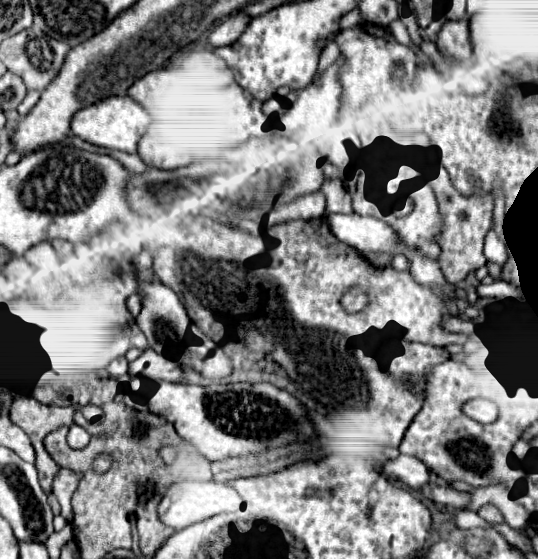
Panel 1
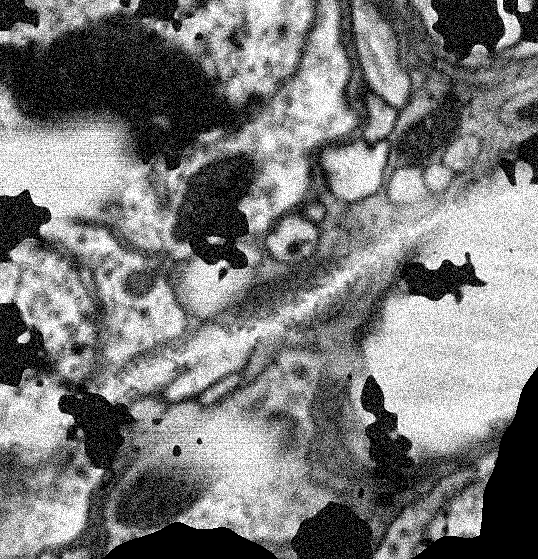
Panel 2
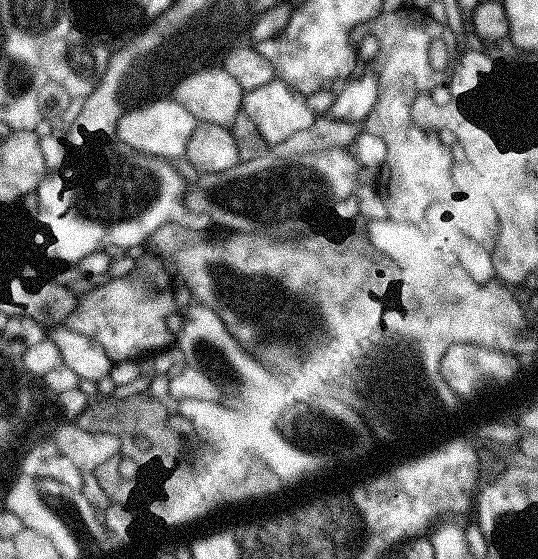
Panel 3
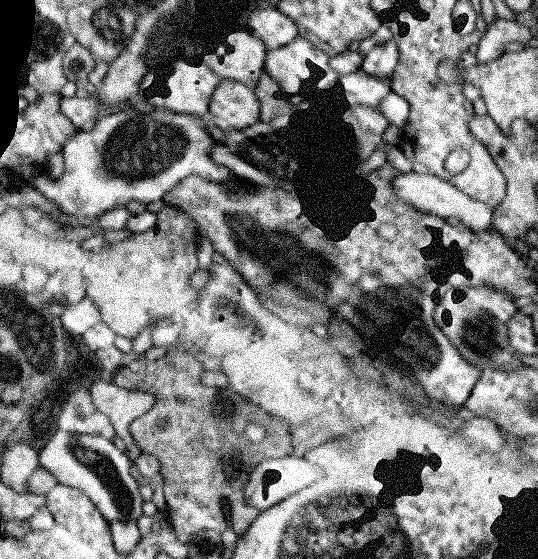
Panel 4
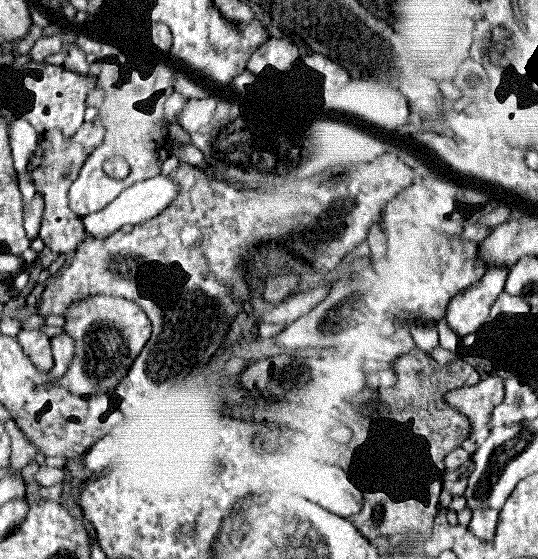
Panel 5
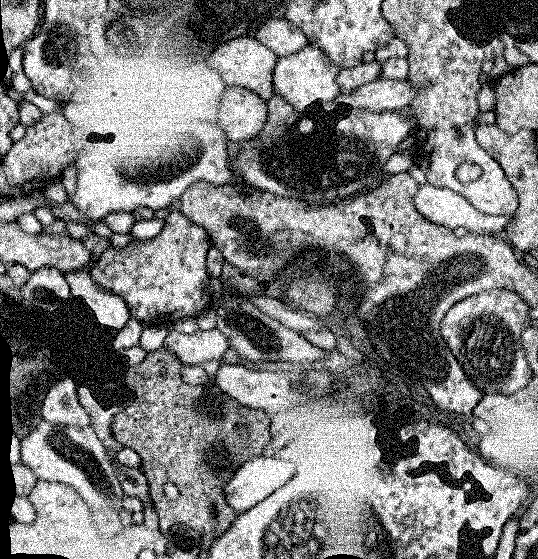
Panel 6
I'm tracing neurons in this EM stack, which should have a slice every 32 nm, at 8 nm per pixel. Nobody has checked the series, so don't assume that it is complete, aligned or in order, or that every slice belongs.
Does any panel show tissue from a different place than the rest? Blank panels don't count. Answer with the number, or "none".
2

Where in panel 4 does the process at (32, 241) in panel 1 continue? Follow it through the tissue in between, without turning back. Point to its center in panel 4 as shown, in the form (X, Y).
(127, 157)

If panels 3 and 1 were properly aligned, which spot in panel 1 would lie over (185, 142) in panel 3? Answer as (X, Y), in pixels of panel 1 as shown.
(136, 139)

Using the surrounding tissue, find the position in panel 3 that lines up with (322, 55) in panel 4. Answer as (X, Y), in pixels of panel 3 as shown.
(297, 95)

